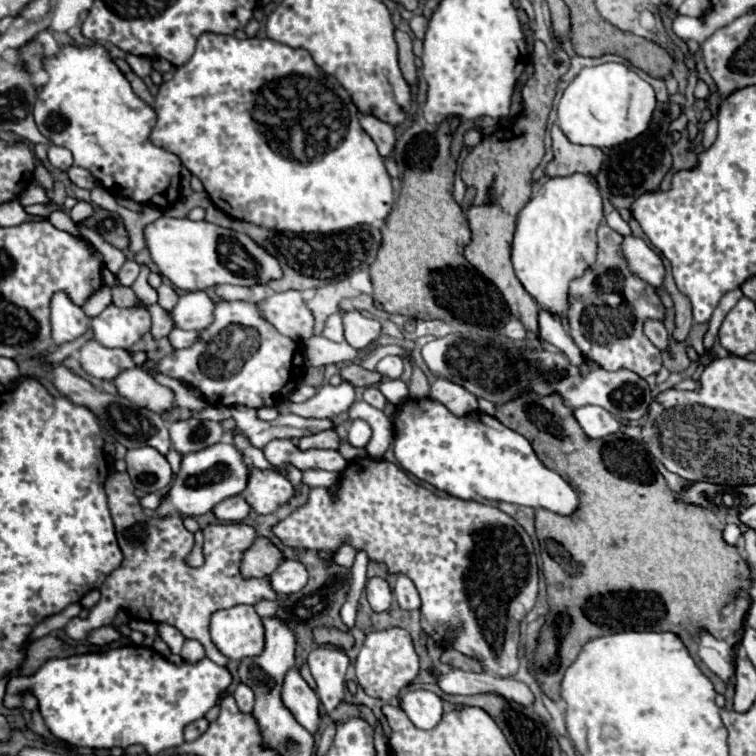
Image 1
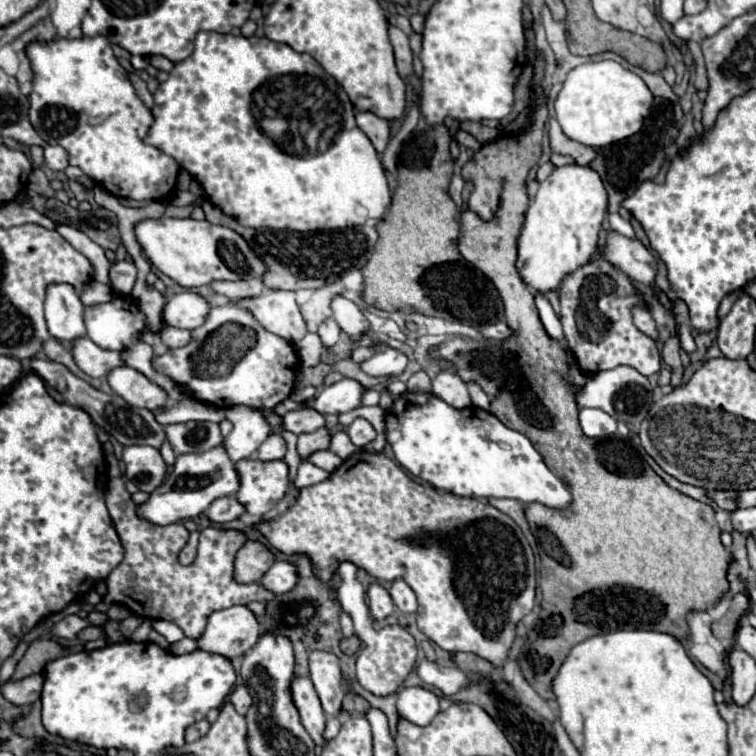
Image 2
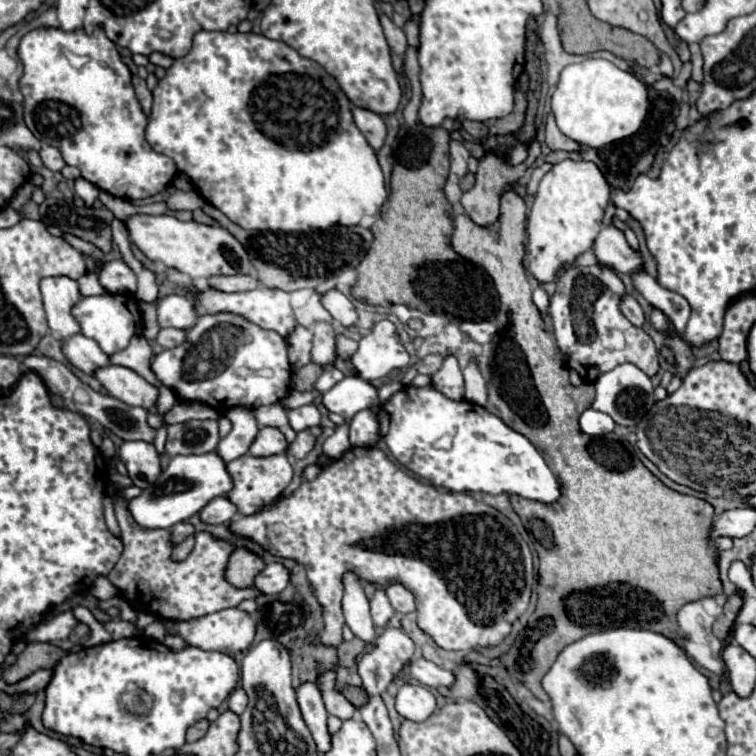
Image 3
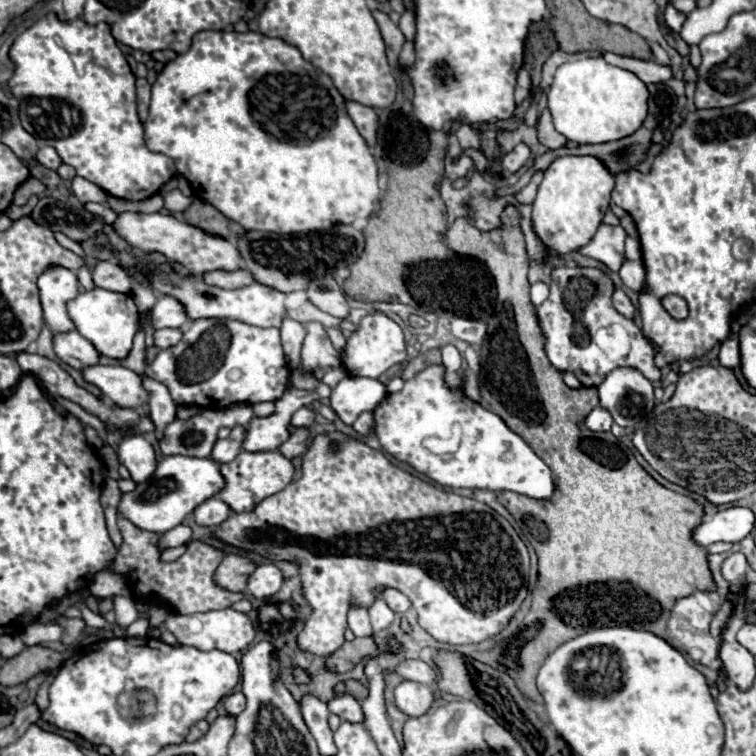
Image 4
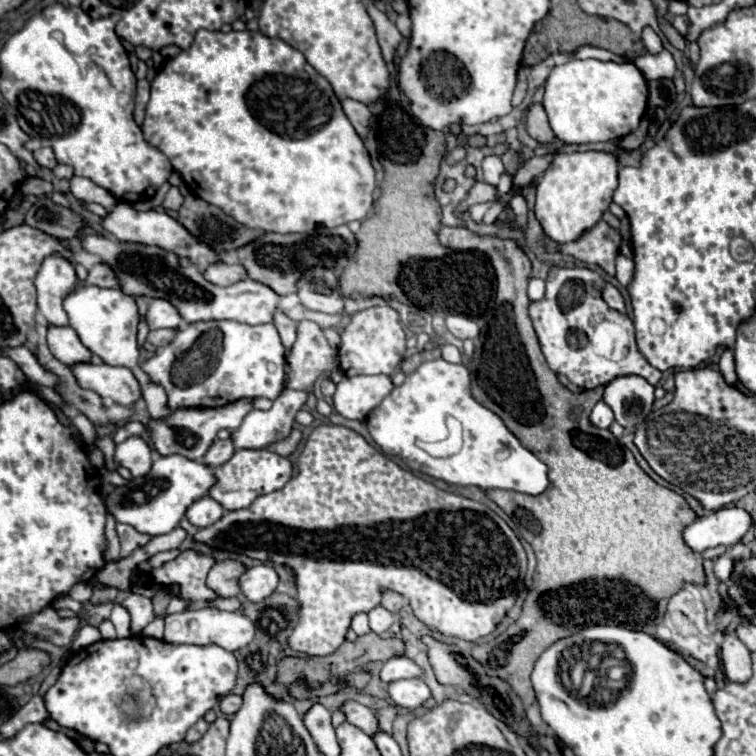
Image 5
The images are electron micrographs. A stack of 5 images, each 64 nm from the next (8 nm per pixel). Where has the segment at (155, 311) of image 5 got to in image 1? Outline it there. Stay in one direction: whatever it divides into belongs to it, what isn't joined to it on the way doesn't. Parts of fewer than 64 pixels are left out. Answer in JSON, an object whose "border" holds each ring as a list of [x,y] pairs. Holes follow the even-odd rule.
{"border":[[[184,292],[178,296],[178,302],[170,310],[174,326],[182,330],[204,330],[212,322],[216,304],[204,292]]]}

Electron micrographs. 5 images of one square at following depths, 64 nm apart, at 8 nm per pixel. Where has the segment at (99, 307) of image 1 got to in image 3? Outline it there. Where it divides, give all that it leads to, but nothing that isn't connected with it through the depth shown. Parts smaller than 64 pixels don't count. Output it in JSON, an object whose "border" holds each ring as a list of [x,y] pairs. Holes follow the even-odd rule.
{"border":[[[86,272],[78,278],[78,286],[80,286],[80,294],[82,296],[96,296],[96,294],[104,294],[106,290],[100,286],[96,274],[92,272]]]}

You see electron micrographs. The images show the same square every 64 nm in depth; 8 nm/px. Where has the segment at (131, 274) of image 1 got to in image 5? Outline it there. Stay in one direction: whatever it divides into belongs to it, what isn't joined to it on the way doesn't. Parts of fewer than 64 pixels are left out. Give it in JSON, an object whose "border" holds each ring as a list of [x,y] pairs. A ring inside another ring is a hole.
{"border":[[[100,262],[88,270],[88,278],[84,280],[84,284],[96,284],[100,288],[116,288],[118,278],[106,264]]]}

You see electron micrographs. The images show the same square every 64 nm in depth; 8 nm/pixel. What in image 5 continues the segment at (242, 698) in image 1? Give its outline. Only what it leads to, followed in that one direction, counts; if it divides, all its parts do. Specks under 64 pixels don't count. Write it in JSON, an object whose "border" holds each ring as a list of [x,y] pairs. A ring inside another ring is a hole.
{"border":[[[228,694],[220,700],[220,712],[230,716],[230,714],[236,714],[238,708],[242,706],[242,696],[234,696],[234,694]]]}

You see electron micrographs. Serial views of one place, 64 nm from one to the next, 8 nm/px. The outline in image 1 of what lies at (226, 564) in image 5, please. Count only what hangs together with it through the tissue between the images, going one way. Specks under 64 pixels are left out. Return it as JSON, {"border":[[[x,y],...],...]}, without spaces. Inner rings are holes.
{"border":[[[256,538],[254,544],[244,552],[240,574],[242,578],[264,578],[270,576],[280,562],[280,550],[268,538]]]}

